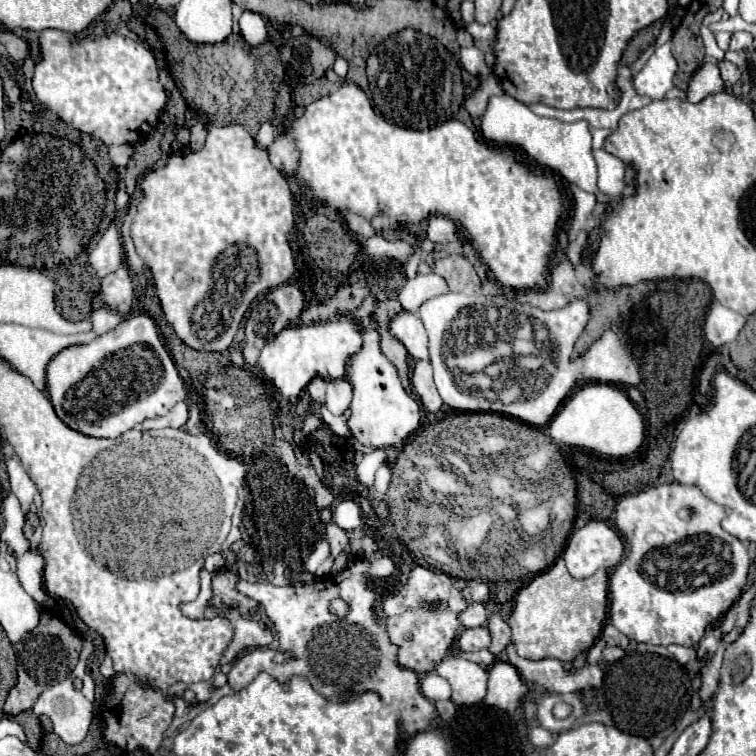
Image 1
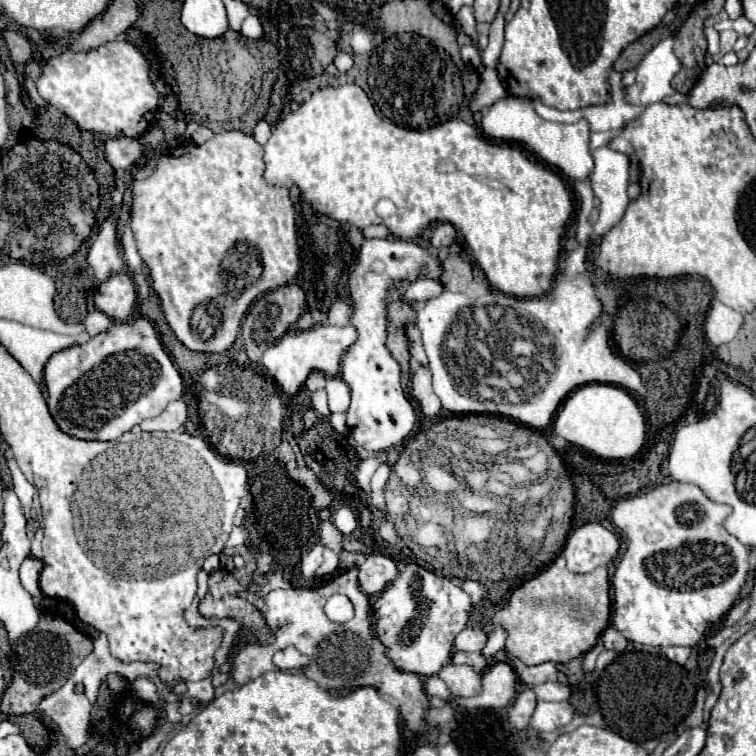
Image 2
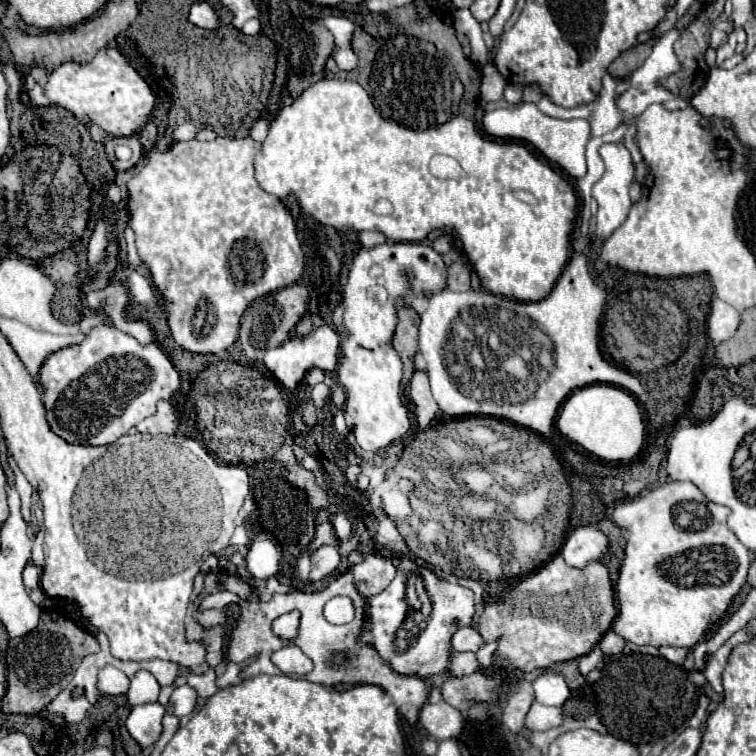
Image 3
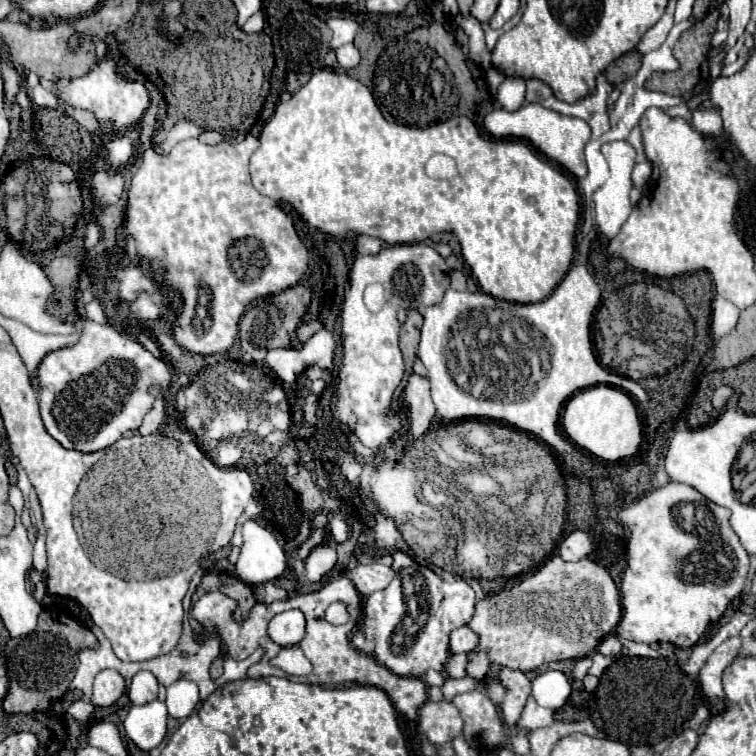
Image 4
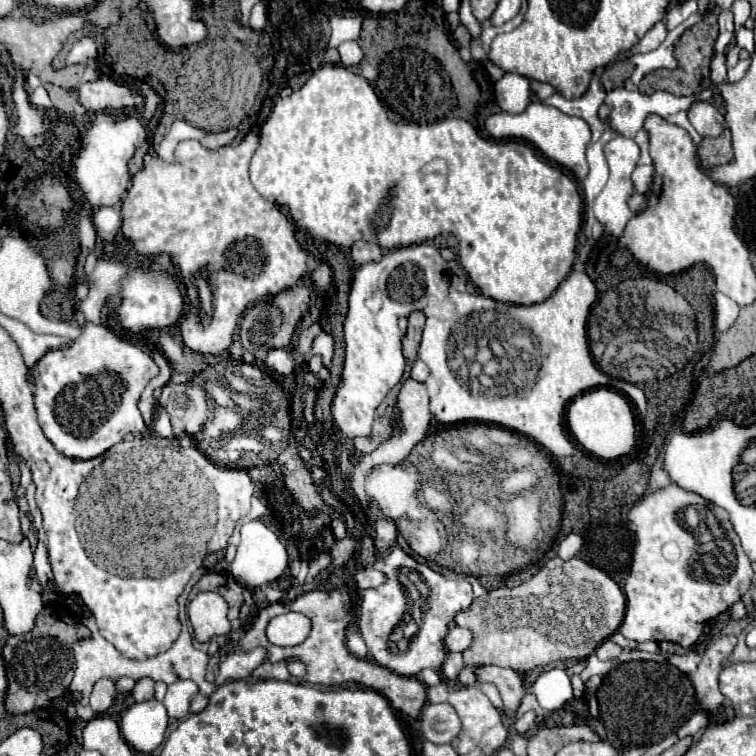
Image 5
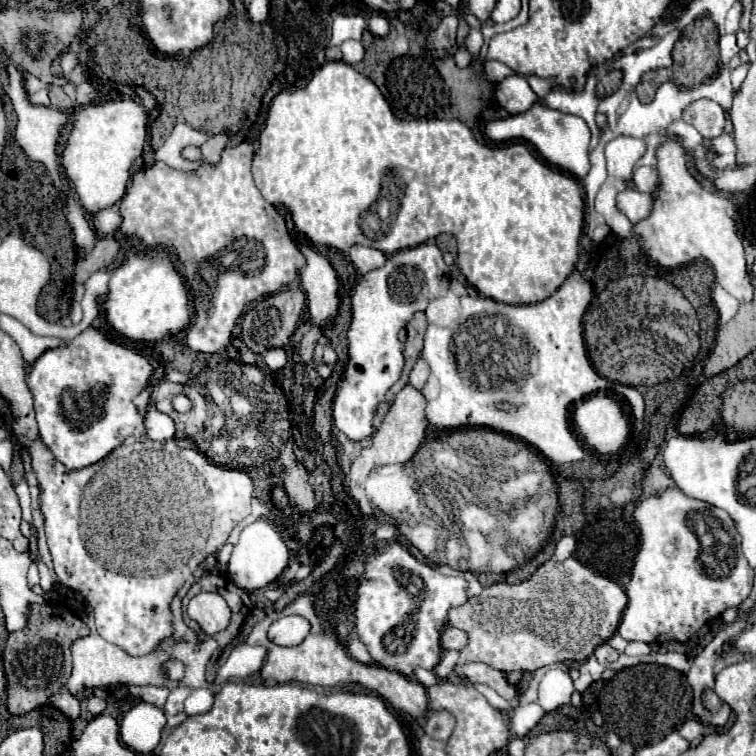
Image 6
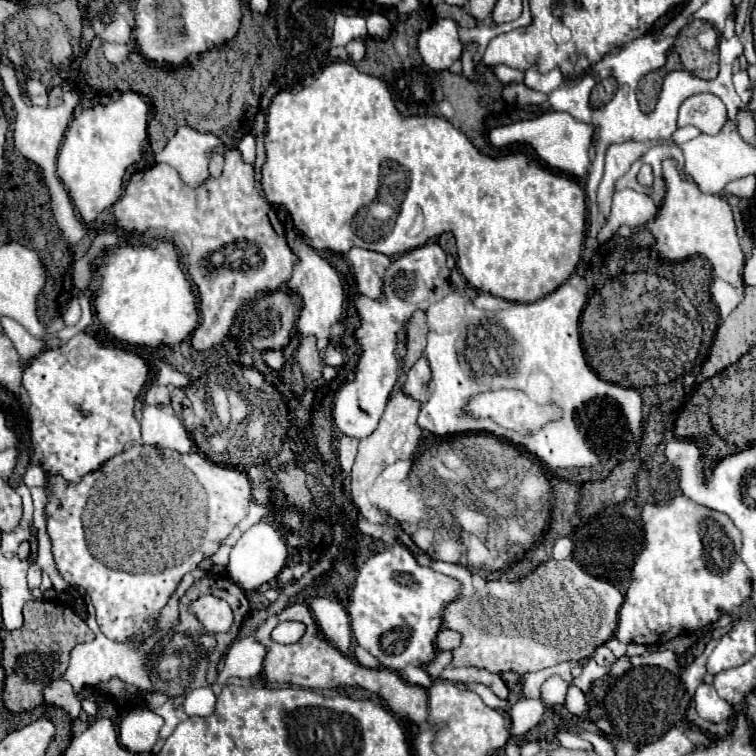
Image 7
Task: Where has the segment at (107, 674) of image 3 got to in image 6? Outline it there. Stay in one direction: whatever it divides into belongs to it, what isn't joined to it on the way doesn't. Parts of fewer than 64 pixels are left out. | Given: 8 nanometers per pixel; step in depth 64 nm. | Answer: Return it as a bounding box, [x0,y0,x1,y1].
[88,688,108,716]

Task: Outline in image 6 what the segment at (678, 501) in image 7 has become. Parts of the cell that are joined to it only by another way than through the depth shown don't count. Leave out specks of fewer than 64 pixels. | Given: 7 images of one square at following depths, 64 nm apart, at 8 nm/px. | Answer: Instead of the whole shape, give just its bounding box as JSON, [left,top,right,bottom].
[618,488,754,642]

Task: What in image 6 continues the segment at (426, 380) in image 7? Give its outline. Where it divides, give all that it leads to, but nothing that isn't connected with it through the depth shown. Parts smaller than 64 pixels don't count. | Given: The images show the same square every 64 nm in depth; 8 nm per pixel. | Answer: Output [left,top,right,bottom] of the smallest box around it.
[408,358,430,390]

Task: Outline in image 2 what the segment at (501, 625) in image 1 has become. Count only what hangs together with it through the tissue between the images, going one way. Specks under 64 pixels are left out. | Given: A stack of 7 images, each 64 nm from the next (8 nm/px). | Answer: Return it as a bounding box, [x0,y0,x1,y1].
[482,628,506,660]

